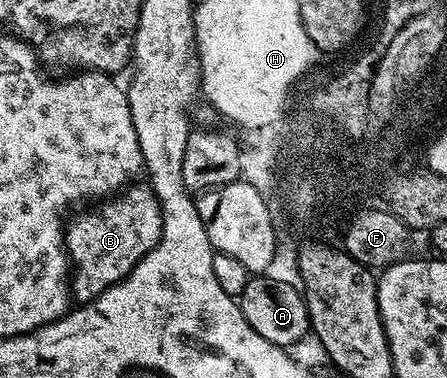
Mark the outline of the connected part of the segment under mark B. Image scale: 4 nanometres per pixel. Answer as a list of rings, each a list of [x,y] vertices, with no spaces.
[[[139,186],[120,191],[66,224],[65,246],[71,270],[69,286],[80,304],[91,302],[114,283],[120,283],[157,245],[163,228],[159,202],[150,186]]]

